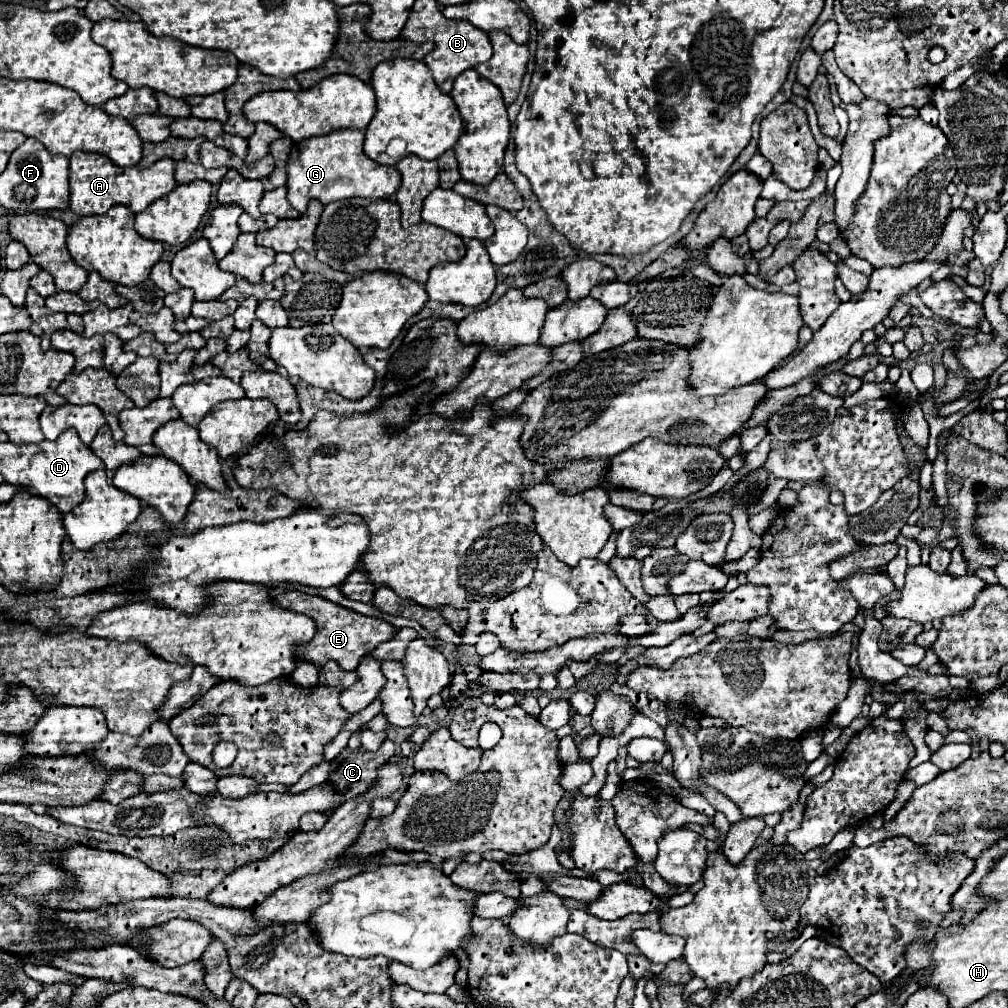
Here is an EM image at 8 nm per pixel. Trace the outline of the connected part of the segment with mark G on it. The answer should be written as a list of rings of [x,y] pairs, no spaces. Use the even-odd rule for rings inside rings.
[[[339,130],[295,144],[287,166],[289,204],[297,212],[305,212],[311,198],[321,200],[321,204],[331,204],[335,200],[355,196],[391,198],[401,184],[401,176],[395,166],[379,166],[363,156],[363,138],[365,134],[361,130]]]

